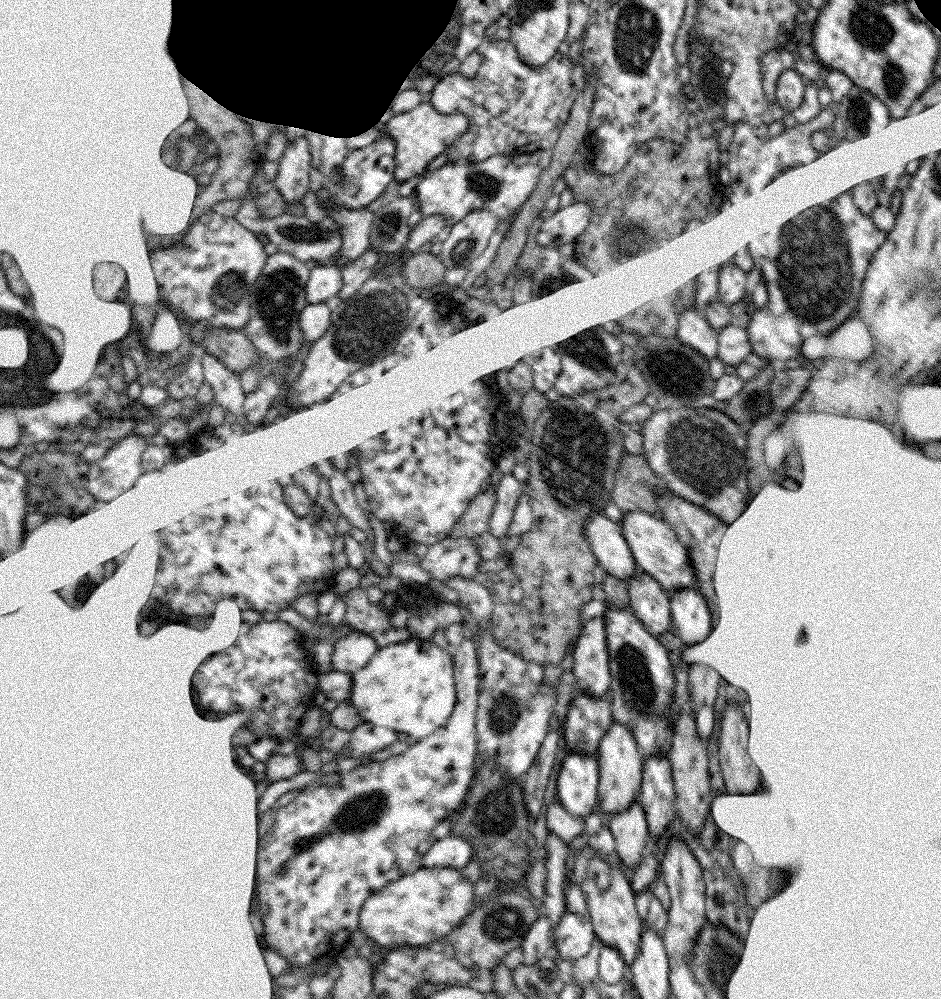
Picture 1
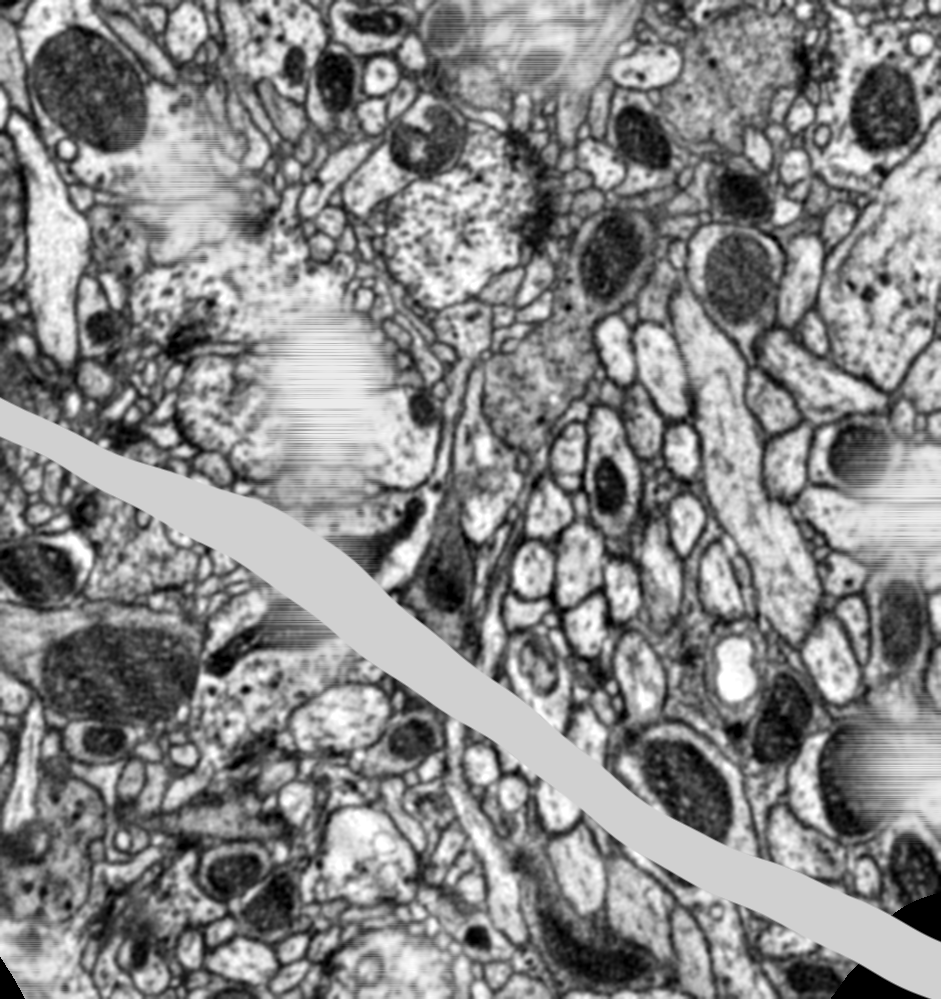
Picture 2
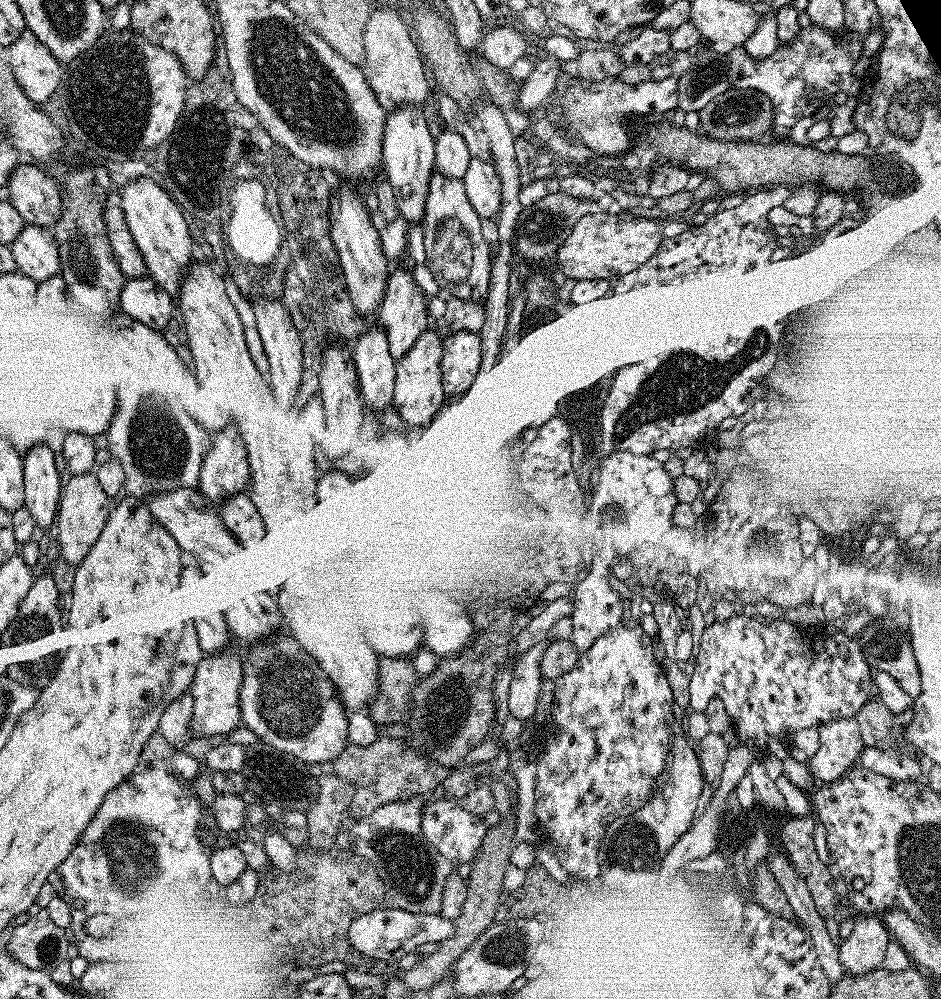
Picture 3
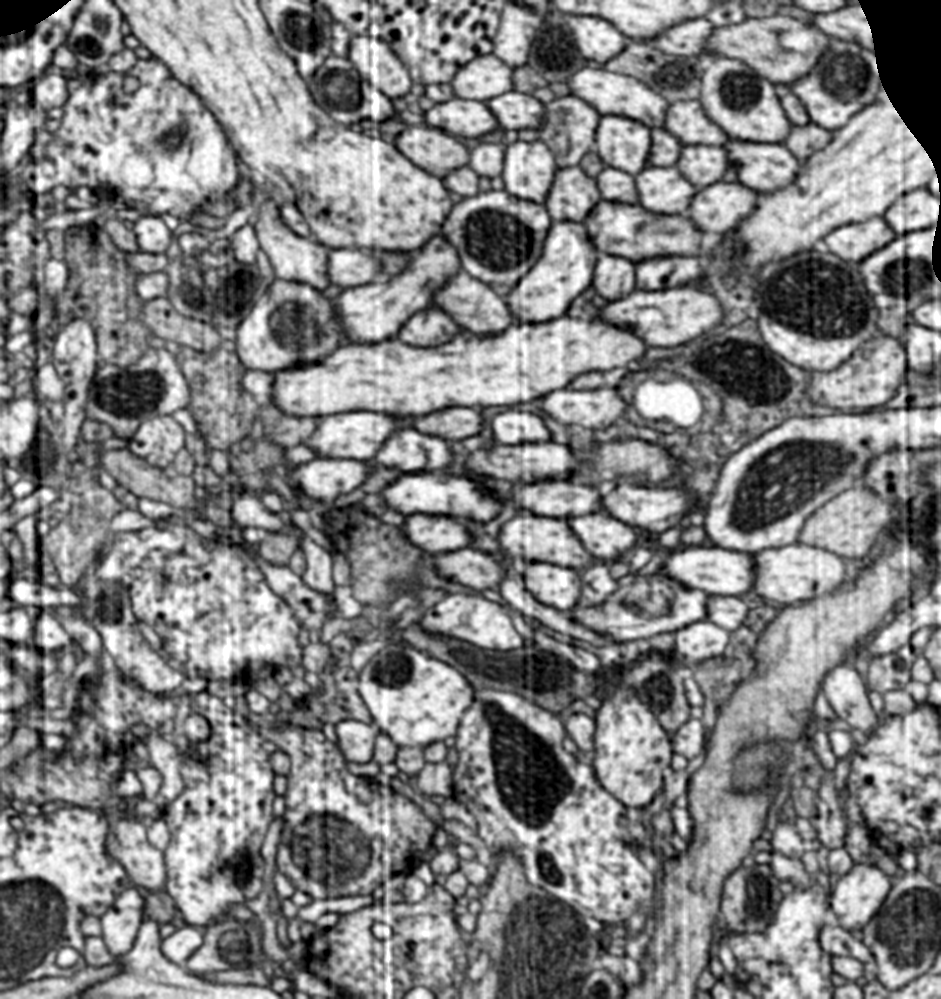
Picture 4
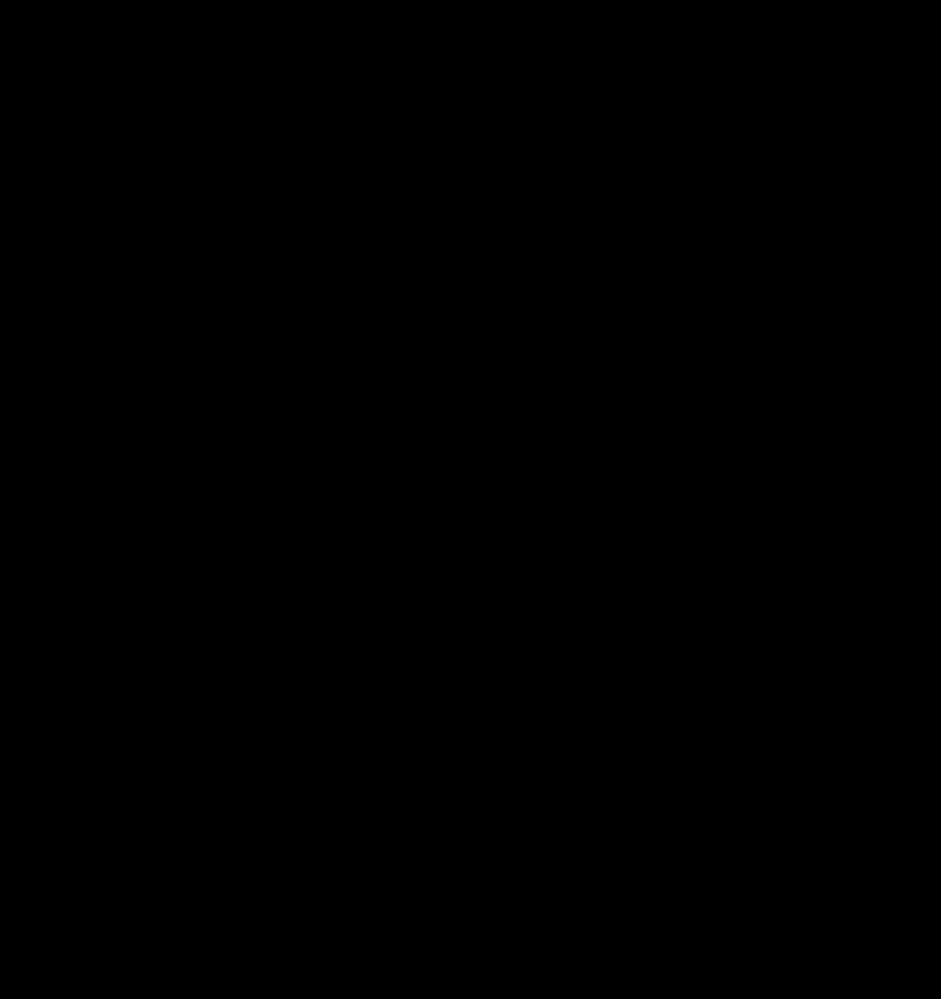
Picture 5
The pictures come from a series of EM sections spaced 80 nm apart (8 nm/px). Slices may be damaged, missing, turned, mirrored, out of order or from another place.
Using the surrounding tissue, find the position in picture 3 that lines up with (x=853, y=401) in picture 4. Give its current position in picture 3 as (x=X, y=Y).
(x=206, y=41)

